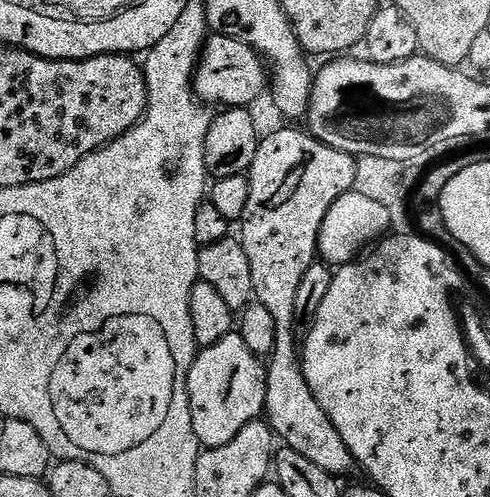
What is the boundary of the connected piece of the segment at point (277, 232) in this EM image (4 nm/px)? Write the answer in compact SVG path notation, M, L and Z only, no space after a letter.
M284 127L277 133L265 136L260 146L256 148L254 163L246 176L250 183L250 200L246 203L246 211L239 222L238 240L246 251L246 259L250 259L250 276L254 279L254 297L274 318L276 342L271 357L267 358L266 368L266 403L263 416L266 418L272 432L287 448L298 451L322 467L330 476L345 479L352 472L357 472L358 466L354 455L350 455L350 447L342 443L342 435L330 423L330 415L322 411L322 403L314 399L314 391L310 391L310 383L306 383L306 375L302 364L302 349L298 344L298 330L294 319L294 303L298 299L298 287L302 283L306 271L318 259L320 248L320 232L322 223L342 195L353 192L356 183L357 158L346 151L338 151L300 127Z

